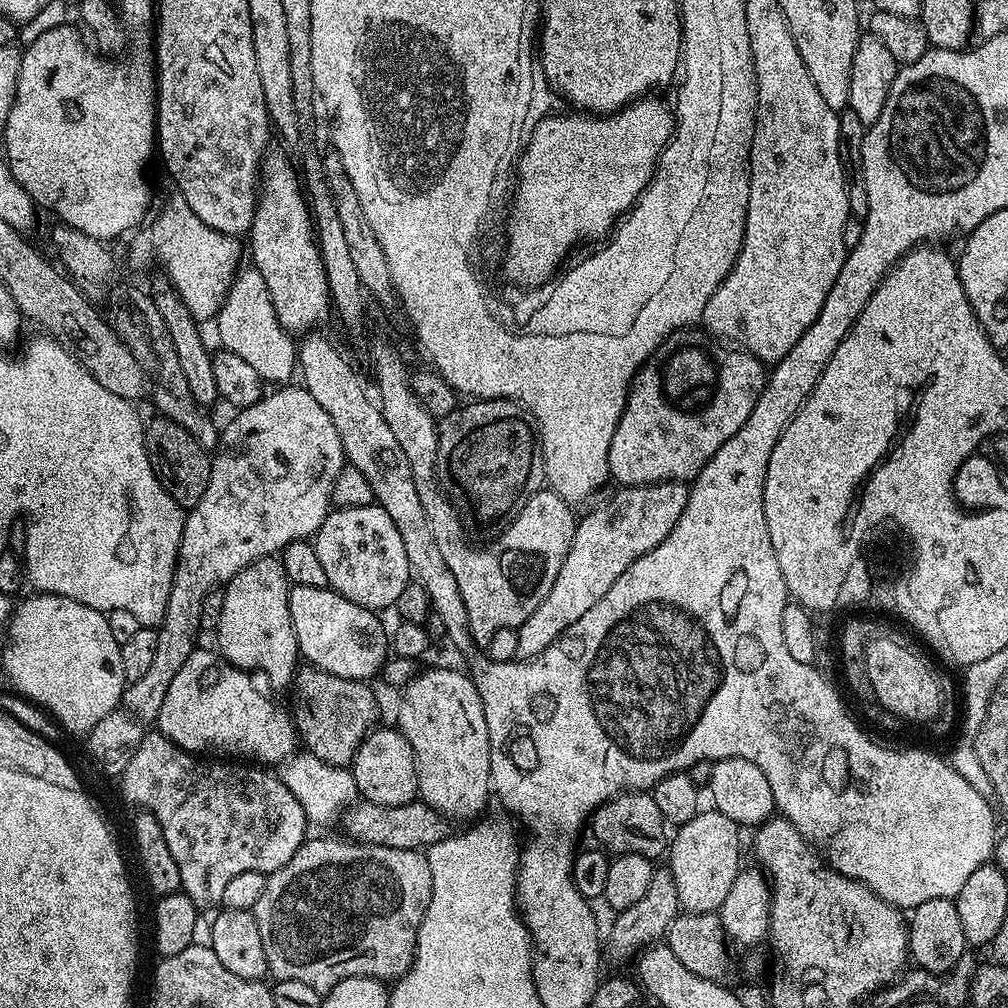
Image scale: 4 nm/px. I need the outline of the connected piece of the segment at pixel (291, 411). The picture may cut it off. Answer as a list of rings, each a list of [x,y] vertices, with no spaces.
[[[292,386],[277,387],[280,388],[277,392],[269,391],[261,396],[258,402],[254,402],[254,406],[246,406],[239,409],[235,413],[236,417],[225,428],[223,425],[222,431],[219,433],[218,447],[211,457],[212,469],[210,470],[210,482],[206,482],[206,494],[202,494],[202,498],[198,498],[196,505],[191,508],[184,518],[184,529],[180,539],[180,553],[176,559],[176,569],[174,570],[174,578],[170,586],[170,598],[166,602],[166,614],[159,622],[158,651],[155,652],[152,663],[146,670],[143,678],[138,678],[138,682],[128,684],[124,689],[123,707],[135,719],[141,722],[147,722],[147,720],[149,722],[156,721],[158,714],[162,710],[162,701],[166,699],[166,690],[170,690],[170,682],[174,682],[175,676],[178,675],[178,669],[182,667],[182,662],[186,662],[186,658],[190,658],[190,654],[196,651],[198,647],[196,636],[199,637],[201,635],[200,615],[202,614],[202,601],[221,586],[227,585],[229,580],[234,579],[241,570],[253,564],[254,561],[271,557],[273,553],[279,554],[283,552],[284,547],[292,544],[295,540],[308,540],[315,537],[316,531],[320,529],[322,522],[328,517],[330,505],[332,504],[332,487],[340,471],[346,467],[342,442],[338,438],[338,430],[334,426],[334,422],[330,422],[330,414],[326,414],[326,410],[322,410],[322,406],[318,406],[318,401],[314,398],[314,394],[307,392],[303,386],[296,386],[296,388],[288,387]]]

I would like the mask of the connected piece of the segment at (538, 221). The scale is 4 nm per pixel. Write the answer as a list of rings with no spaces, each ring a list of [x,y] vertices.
[[[641,98],[625,108],[607,114],[548,116],[535,121],[536,129],[528,140],[516,216],[512,216],[512,249],[508,255],[508,273],[523,287],[537,287],[563,257],[564,248],[580,236],[596,236],[612,224],[612,216],[622,214],[648,185],[656,163],[674,131],[674,112],[656,98]]]

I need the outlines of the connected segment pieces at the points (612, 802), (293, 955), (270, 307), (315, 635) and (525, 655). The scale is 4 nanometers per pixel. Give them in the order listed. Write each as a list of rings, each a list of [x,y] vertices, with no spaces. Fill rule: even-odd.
[[[644,790],[621,792],[612,797],[590,817],[590,829],[596,835],[595,843],[609,853],[642,854],[650,861],[659,861],[670,847],[670,828],[662,818],[662,810],[654,803],[654,798]]]
[[[328,836],[325,840],[312,840],[312,838],[305,839],[304,845],[294,854],[294,858],[290,858],[290,862],[286,862],[286,866],[282,866],[277,872],[271,873],[264,881],[264,889],[262,890],[262,898],[258,898],[256,907],[256,921],[258,922],[258,930],[262,933],[262,950],[266,950],[266,962],[268,963],[269,973],[276,980],[293,980],[294,982],[306,982],[306,986],[314,986],[314,990],[318,993],[326,993],[334,986],[338,986],[338,982],[346,982],[346,978],[374,978],[375,980],[382,980],[385,982],[395,982],[401,976],[408,975],[412,970],[412,960],[416,957],[416,939],[418,938],[418,930],[422,926],[422,918],[426,914],[426,910],[432,901],[432,875],[430,874],[430,866],[428,865],[427,855],[423,851],[411,848],[410,850],[394,850],[390,846],[374,846],[373,844],[361,844],[353,842],[347,838],[339,838],[335,840],[334,837]]]
[[[244,266],[237,271],[232,285],[228,288],[228,297],[214,317],[214,325],[220,331],[220,340],[225,349],[238,358],[244,359],[249,366],[258,370],[261,380],[271,382],[288,382],[298,368],[298,344],[289,332],[278,322],[274,314],[274,302],[262,274],[257,268]]]
[[[292,584],[288,589],[288,605],[290,606],[290,622],[294,622],[294,634],[296,635],[296,641],[300,647],[301,657],[311,667],[321,668],[323,672],[329,672],[330,674],[338,674],[338,678],[350,678],[351,680],[363,680],[365,682],[371,681],[371,676],[374,677],[381,671],[386,660],[390,656],[390,636],[386,631],[384,633],[384,624],[379,620],[377,613],[370,608],[363,608],[358,606],[354,602],[350,602],[342,594],[338,594],[330,587],[319,588],[318,586],[302,586],[301,584]]]
[[[667,480],[661,484],[634,484],[621,487],[620,492],[616,492],[609,498],[605,504],[597,506],[593,512],[588,512],[585,516],[579,517],[574,542],[570,542],[570,554],[566,554],[566,562],[562,562],[562,570],[558,570],[558,578],[554,578],[554,586],[550,586],[550,594],[542,598],[542,606],[526,618],[520,627],[516,629],[518,634],[518,650],[516,651],[516,660],[533,660],[538,654],[546,650],[564,633],[586,610],[590,610],[597,602],[602,602],[602,594],[626,574],[626,566],[630,566],[642,554],[654,550],[664,541],[666,534],[674,530],[678,518],[682,518],[682,510],[686,510],[688,501],[689,485],[678,480]]]

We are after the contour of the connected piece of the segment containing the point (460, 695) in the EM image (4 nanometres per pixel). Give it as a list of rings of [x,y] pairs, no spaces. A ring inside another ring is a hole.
[[[428,668],[425,672],[423,669],[404,685],[399,696],[400,709],[396,712],[395,723],[406,742],[410,742],[410,750],[414,750],[419,799],[453,822],[478,815],[488,796],[490,800],[490,734],[486,730],[480,691],[471,675],[467,671],[455,672],[452,668]]]

